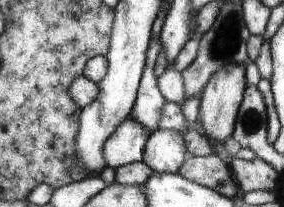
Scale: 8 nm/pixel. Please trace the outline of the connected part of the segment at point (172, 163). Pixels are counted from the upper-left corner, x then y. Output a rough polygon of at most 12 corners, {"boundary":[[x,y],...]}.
{"boundary":[[154,130],[142,162],[176,174],[188,160],[180,132]]}

